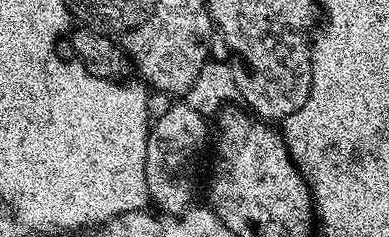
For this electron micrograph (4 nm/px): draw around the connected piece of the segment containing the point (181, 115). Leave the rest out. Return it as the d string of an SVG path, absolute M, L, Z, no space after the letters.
M187 103L170 105L153 118L146 137L146 195L163 209L166 215L181 215L195 204L194 192L198 189L198 160L206 149L207 118Z

